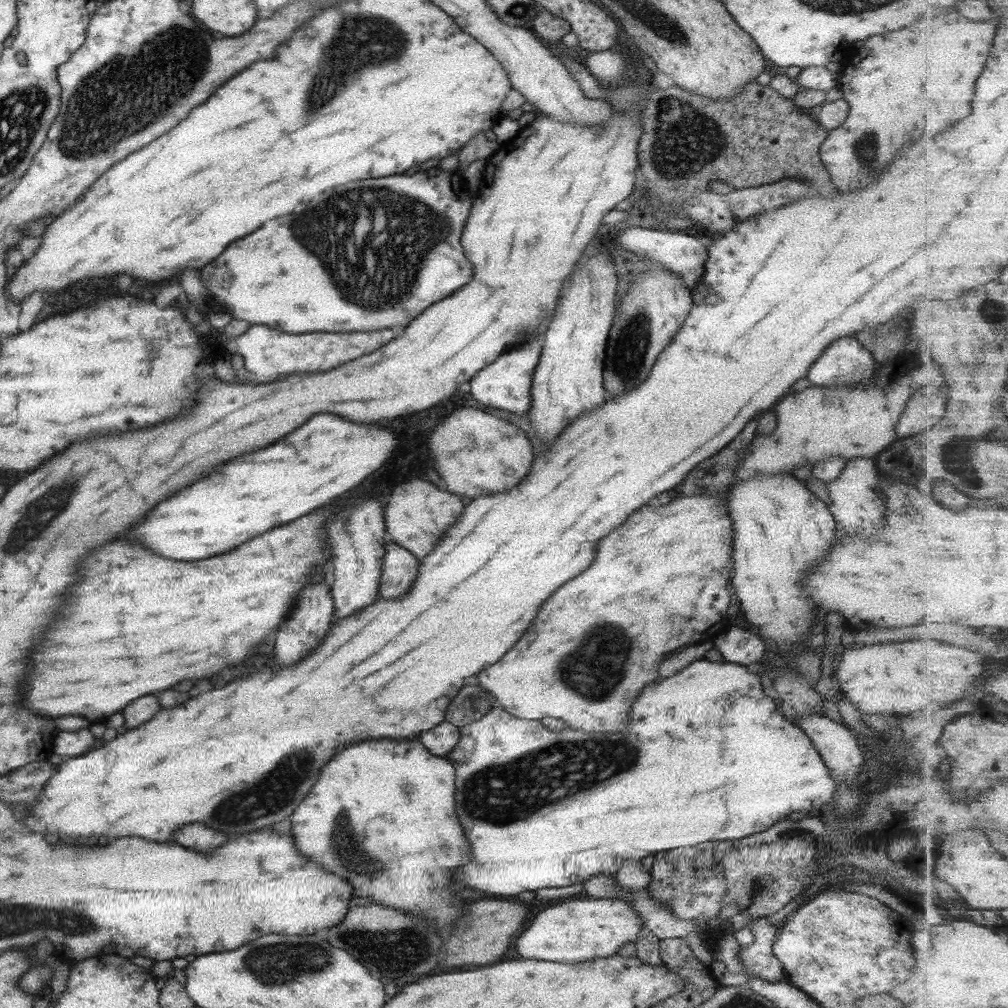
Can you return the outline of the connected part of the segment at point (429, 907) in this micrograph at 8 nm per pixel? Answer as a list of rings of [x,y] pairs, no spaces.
[[[369,740],[351,746],[335,754],[335,758],[321,768],[317,784],[309,790],[301,806],[293,810],[289,820],[295,848],[307,860],[317,862],[323,870],[349,882],[357,898],[371,898],[377,904],[421,918],[435,930],[453,926],[463,914],[463,902],[455,898],[453,890],[453,866],[471,862],[469,842],[455,816],[454,778],[451,763],[433,756],[417,740]]]

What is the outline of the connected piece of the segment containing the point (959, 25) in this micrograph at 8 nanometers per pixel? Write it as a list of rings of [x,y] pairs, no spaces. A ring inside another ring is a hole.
[[[955,4],[955,10],[947,12],[945,16],[933,20],[925,18],[909,28],[869,36],[864,40],[859,52],[851,56],[847,69],[839,72],[836,82],[842,99],[848,104],[848,115],[841,126],[828,131],[819,147],[820,161],[830,174],[835,188],[843,194],[863,188],[885,170],[885,164],[889,164],[905,144],[919,136],[937,136],[957,120],[967,118],[975,98],[975,82],[985,70],[995,32],[997,26],[993,22],[971,22]]]

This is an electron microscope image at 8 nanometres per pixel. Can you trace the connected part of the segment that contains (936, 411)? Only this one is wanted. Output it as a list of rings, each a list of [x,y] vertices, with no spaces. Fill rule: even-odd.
[[[915,394],[910,396],[904,406],[901,418],[898,418],[895,425],[897,438],[907,438],[925,429],[935,428],[944,420],[947,410],[945,396],[925,396]]]

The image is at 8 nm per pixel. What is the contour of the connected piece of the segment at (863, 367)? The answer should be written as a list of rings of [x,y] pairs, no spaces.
[[[854,334],[830,342],[812,362],[805,374],[811,385],[848,387],[871,378],[878,364]]]

